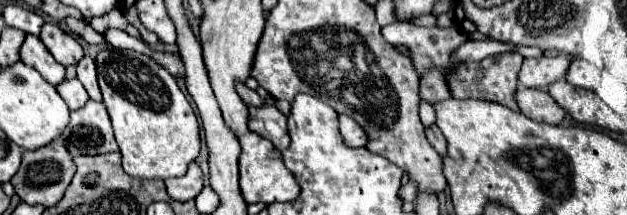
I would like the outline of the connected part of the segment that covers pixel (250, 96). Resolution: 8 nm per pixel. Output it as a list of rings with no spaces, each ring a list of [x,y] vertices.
[[[237,81],[237,93],[239,93],[239,97],[245,101],[245,103],[249,103],[249,105],[255,105],[255,107],[259,107],[259,105],[263,105],[263,99],[257,95],[257,91],[253,91],[253,89],[249,89],[249,87],[245,87],[245,83],[241,83],[241,81]]]

